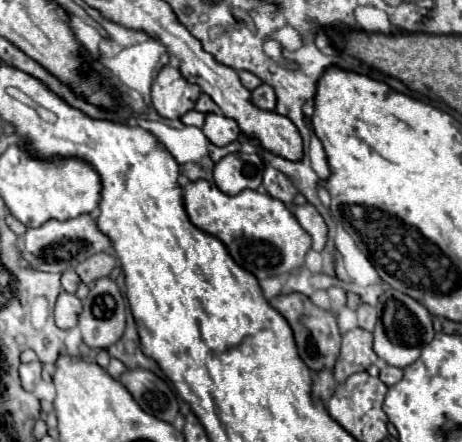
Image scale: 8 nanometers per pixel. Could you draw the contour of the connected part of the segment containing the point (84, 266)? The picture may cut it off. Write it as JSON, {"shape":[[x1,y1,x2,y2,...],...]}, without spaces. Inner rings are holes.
{"shape":[[97,253,97,255,85,259,83,263,79,263,75,267,75,271,77,271,77,275,81,277,81,281,85,285,91,285,93,281,97,281,101,277,109,277,111,271,113,271,113,267,115,267,115,263,117,261,115,261,113,255,109,255,109,253]]}

